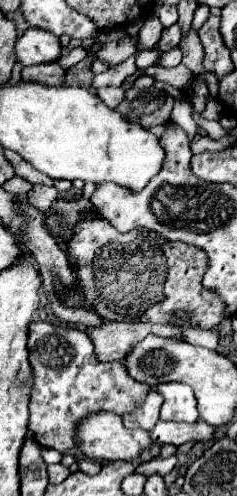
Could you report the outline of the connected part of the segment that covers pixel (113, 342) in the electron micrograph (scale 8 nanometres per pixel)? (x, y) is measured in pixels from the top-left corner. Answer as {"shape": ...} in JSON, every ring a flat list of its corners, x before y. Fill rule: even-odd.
{"shape":[[102,320,100,326,86,328,86,332,94,344,94,354,100,362,124,360,130,346,138,344,148,334,166,336,166,338,182,336,180,328,170,324,152,324,152,322,130,324,130,322,110,322,110,320]]}

